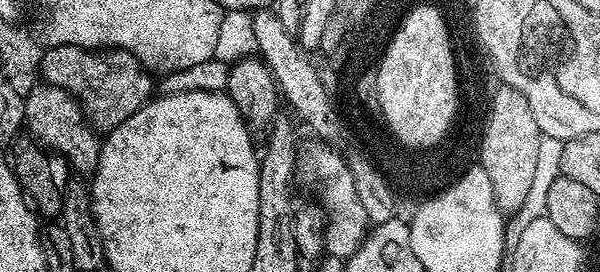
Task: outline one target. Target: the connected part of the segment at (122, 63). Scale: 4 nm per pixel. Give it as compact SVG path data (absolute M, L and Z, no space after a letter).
M50 46L43 49L37 73L47 86L67 90L78 99L91 126L99 132L114 130L132 116L155 93L151 71L136 61L127 50L103 48L85 50L79 46Z

